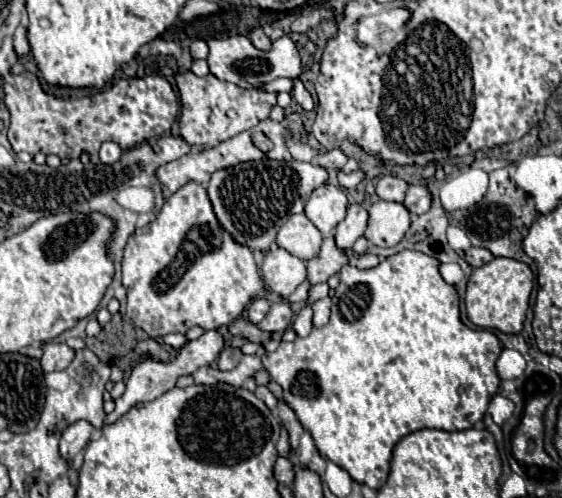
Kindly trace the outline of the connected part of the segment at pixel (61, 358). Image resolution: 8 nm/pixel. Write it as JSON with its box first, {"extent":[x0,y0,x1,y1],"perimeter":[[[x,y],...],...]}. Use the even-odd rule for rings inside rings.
{"extent":[40,344,74,372],"perimeter":[[[44,344],[42,346],[42,358],[40,358],[40,366],[42,370],[48,372],[56,372],[56,370],[64,370],[74,358],[74,350],[68,348],[66,344]]]}

